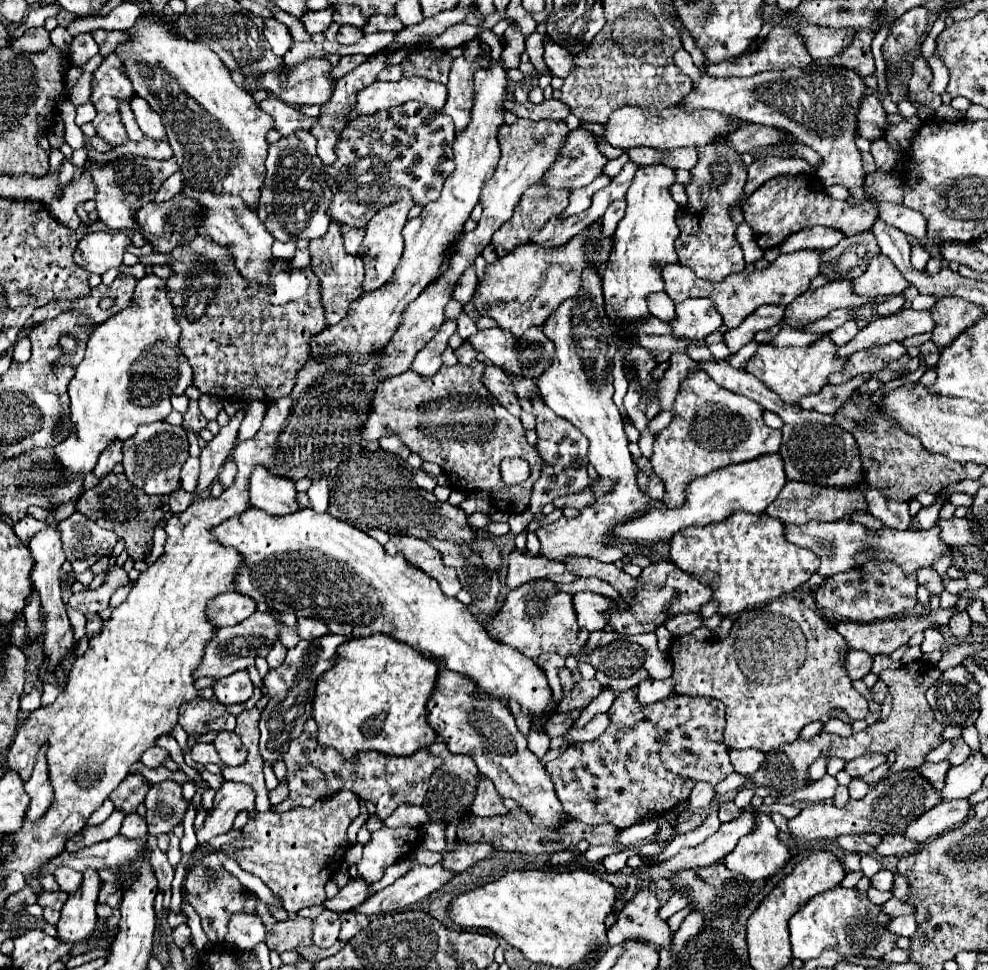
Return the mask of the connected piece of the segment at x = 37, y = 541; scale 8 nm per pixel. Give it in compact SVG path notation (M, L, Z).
M46 522L46 528L40 530L32 540L30 540L30 552L36 560L34 564L34 572L32 572L32 580L34 580L34 586L36 590L40 592L40 602L42 602L42 616L46 618L44 620L44 628L46 628L46 634L44 634L44 652L46 652L46 658L48 658L48 668L54 668L58 662L62 662L70 648L74 646L74 634L70 632L70 620L66 616L66 606L62 602L62 590L60 590L60 584L62 584L62 562L66 560L64 558L64 552L62 552L62 542L60 542L60 530L58 530L58 524L54 522Z

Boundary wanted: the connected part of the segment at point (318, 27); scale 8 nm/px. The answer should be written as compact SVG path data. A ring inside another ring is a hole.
M328 6L320 12L306 12L300 22L304 24L308 34L316 34L316 32L324 32L332 24L332 16L334 16L332 6Z

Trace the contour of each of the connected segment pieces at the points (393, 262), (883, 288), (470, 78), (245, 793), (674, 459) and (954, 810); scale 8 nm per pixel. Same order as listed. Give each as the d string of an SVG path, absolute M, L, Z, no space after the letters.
M400 190L398 192L400 200L388 208L382 208L370 222L368 226L364 228L364 240L356 252L356 256L364 262L364 270L366 270L366 276L364 276L364 284L362 288L366 292L372 292L380 286L386 284L386 280L394 274L398 262L400 262L400 256L402 256L402 250L404 250L404 238L402 238L402 228L408 220L408 210L414 206L412 204L412 198L408 196L408 190Z
M876 254L870 260L868 270L860 278L852 280L854 294L866 296L870 300L888 294L902 294L906 288L908 282L904 280L904 276L900 276L900 270L882 254Z
M468 40L462 44L462 48L462 56L454 58L450 66L450 80L446 84L448 100L442 108L442 112L454 120L458 132L464 130L470 120L470 108L474 100L474 72L490 62L490 46L484 40Z
M224 782L224 786L216 792L214 806L208 810L202 828L196 830L198 844L212 840L212 836L230 832L236 814L242 810L246 810L250 816L256 814L252 786L242 782Z
M700 370L690 372L686 376L670 412L674 414L674 418L660 434L656 434L654 454L650 456L652 468L664 484L666 500L662 498L662 502L666 502L668 508L678 508L680 504L684 504L684 486L688 486L688 482L694 480L696 476L704 476L708 472L714 472L730 464L742 464L748 460L756 460L758 456L774 454L780 448L780 430L772 430L764 424L762 408L754 400L728 392L726 388L720 388L710 376L704 376L704 372Z
M968 800L940 802L940 804L936 804L936 808L930 808L920 818L916 818L912 824L908 824L902 834L906 838L922 844L932 836L944 834L950 828L960 826L970 814L972 814L972 806Z

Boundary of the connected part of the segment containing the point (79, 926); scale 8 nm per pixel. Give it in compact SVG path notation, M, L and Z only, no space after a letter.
M92 870L84 872L82 886L70 894L62 908L60 922L56 924L56 938L64 944L76 944L80 940L86 940L98 922L98 916L94 912L96 900L100 890L100 876Z

